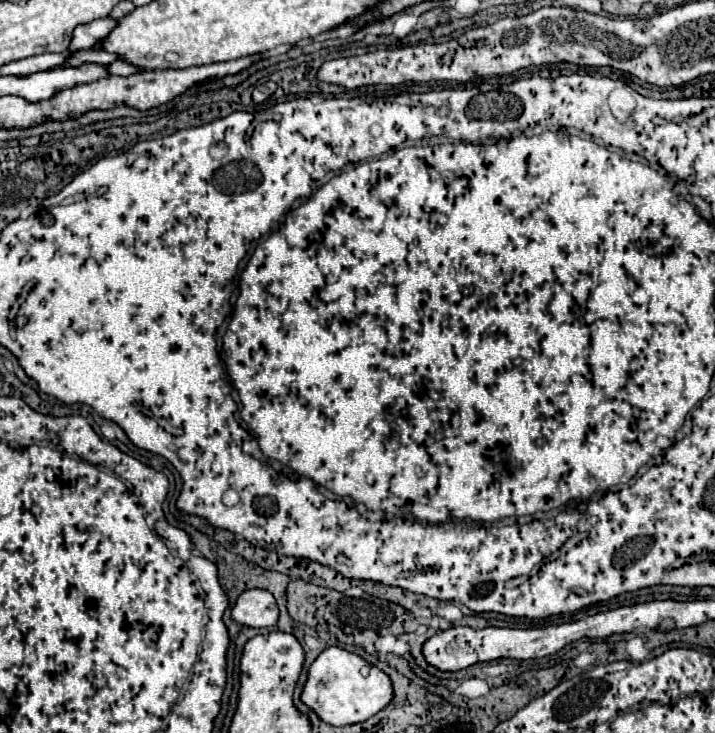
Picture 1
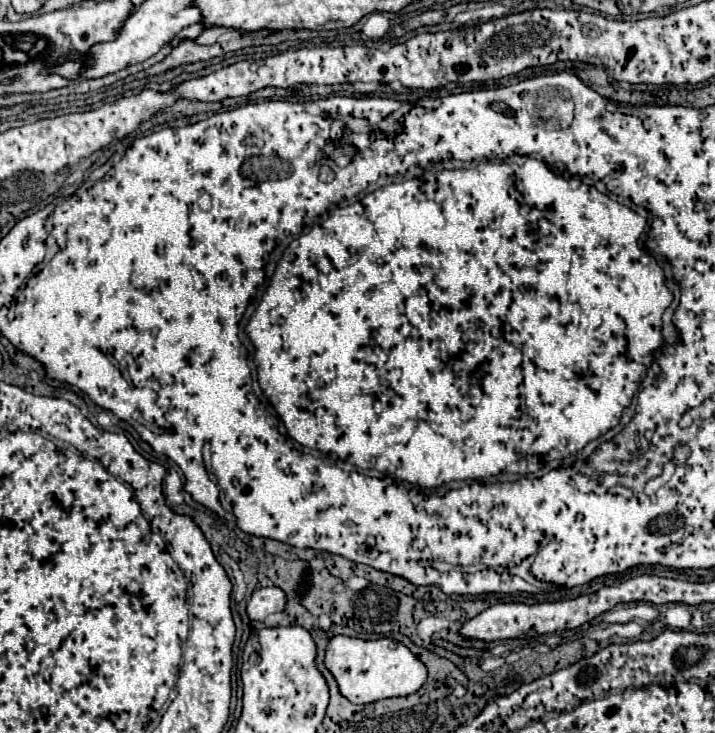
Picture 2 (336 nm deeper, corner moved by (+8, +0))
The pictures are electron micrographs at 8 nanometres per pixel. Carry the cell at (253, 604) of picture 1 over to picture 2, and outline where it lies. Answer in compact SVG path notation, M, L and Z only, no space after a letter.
M258 588L250 602L248 602L248 616L250 620L264 620L268 614L274 612L282 612L286 606L286 594L282 592L282 588Z

